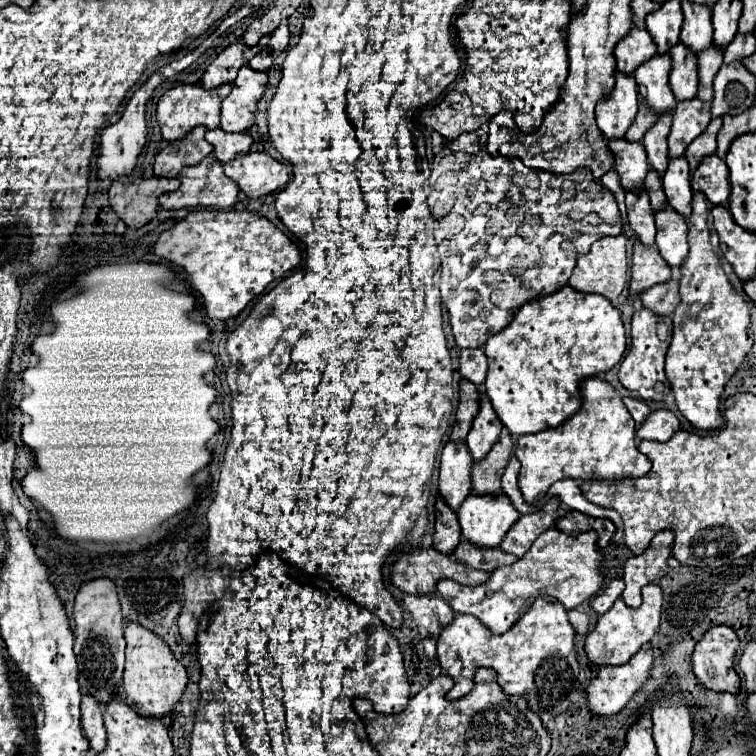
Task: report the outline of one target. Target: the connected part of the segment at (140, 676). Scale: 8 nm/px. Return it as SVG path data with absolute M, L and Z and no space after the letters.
M128 623L126 631L126 669L124 669L124 691L126 703L140 713L142 717L160 719L172 713L172 707L182 699L182 693L188 683L184 665L172 655L170 647L148 629Z

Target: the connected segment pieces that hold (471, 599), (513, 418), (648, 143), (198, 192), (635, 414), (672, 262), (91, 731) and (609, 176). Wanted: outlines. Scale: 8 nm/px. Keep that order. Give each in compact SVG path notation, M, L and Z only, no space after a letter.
M550 527L532 543L532 547L526 551L524 557L520 557L516 563L512 563L508 567L498 567L496 571L492 571L490 579L486 583L476 585L476 587L464 587L452 579L440 579L436 583L436 591L448 601L448 605L454 609L454 613L470 613L470 615L478 617L494 633L506 633L530 609L534 599L540 595L550 595L550 597L558 599L570 611L600 591L604 577L602 577L602 569L600 569L602 557L598 553L596 539L598 539L596 531L564 535L560 529Z
M564 285L560 291L548 297L538 297L524 303L516 311L512 323L486 341L484 351L488 357L488 375L484 381L486 395L508 431L512 431L512 435L526 435L558 427L572 417L582 405L580 383L588 377L610 371L626 351L626 337L620 313L608 299L602 295L580 293L570 285Z
M666 111L658 117L658 121L646 131L642 143L648 153L648 163L652 169L656 169L660 175L664 175L668 165L668 133L672 125L672 111Z
M214 155L204 157L196 167L184 167L180 171L180 187L172 193L164 193L160 197L160 207L162 209L206 209L206 207L216 207L216 209L226 209L232 207L238 201L238 185L228 179L222 171L222 163L216 161Z
M622 397L622 399L624 399L624 405L628 407L632 419L636 421L636 425L640 425L650 415L650 407L644 401L634 399L634 397Z
M670 205L654 213L656 217L656 247L660 255L666 259L670 267L680 267L680 263L688 255L688 243L686 243L686 217L676 213Z
M90 695L82 697L82 733L90 741L90 747L94 753L104 751L106 747L106 729L104 729L104 707L96 703Z
M610 169L604 177L602 177L602 183L604 183L604 187L608 187L612 193L614 193L614 197L616 197L616 201L618 201L618 207L620 207L620 211L622 211L622 217L626 217L626 207L624 207L624 187L620 185L620 179L618 179L618 173L614 171L614 169Z

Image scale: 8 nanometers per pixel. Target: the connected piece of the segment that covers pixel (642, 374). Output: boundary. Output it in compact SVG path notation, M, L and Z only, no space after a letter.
M642 307L632 315L632 345L628 355L622 359L620 363L620 383L628 389L634 391L636 395L640 395L642 399L652 399L652 401L662 401L664 395L654 391L654 385L660 381L664 385L668 385L666 373L664 373L664 357L668 351L668 341L660 341L656 335L656 327L658 327L658 315L654 315L650 309Z

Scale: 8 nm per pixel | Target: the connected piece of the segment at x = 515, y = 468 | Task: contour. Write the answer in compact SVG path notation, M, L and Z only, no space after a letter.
M516 457L510 459L504 475L502 475L502 491L510 497L510 501L514 503L514 507L520 511L520 513L532 513L536 511L536 507L530 507L524 499L522 499L522 493L518 489L518 471L520 471L520 463Z

